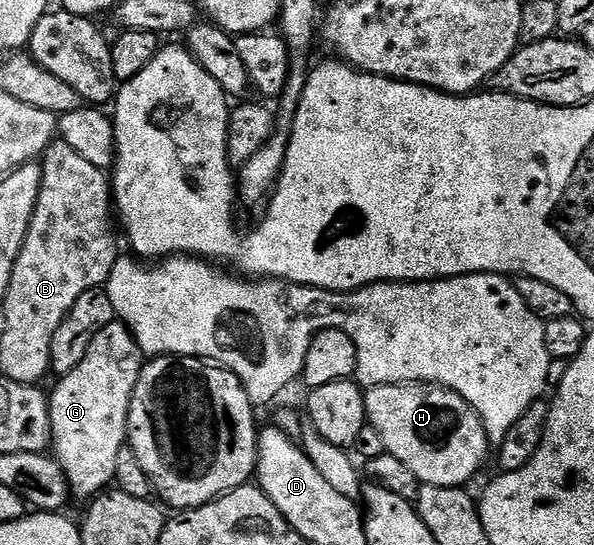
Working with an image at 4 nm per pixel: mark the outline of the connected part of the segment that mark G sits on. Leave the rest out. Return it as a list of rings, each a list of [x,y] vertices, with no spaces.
[[[115,322],[104,326],[96,338],[92,338],[92,346],[88,346],[88,354],[80,361],[80,366],[57,381],[54,393],[49,393],[50,402],[50,438],[52,455],[64,470],[70,491],[83,502],[107,491],[115,483],[117,458],[122,448],[127,447],[126,419],[128,406],[132,398],[132,390],[136,390],[136,378],[140,378],[140,370],[144,357],[136,338],[126,329],[125,324]]]

